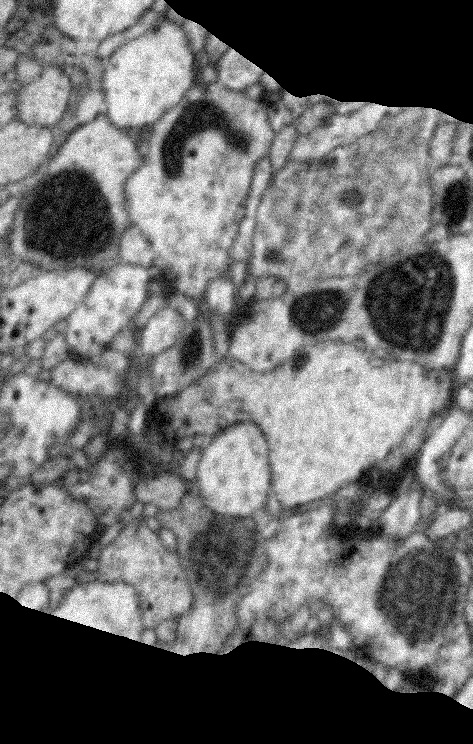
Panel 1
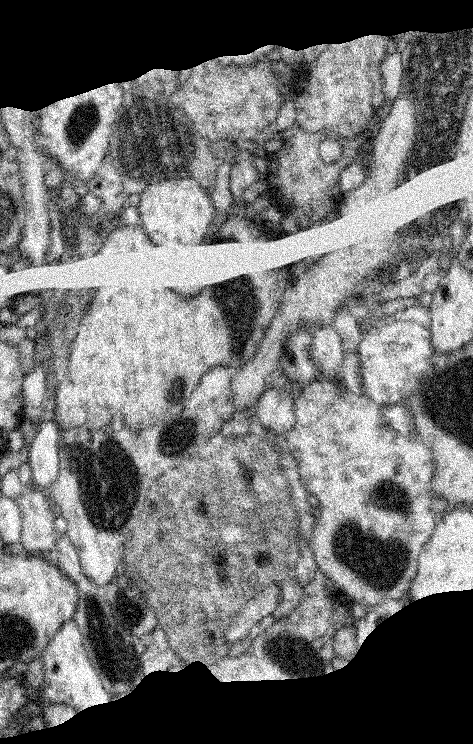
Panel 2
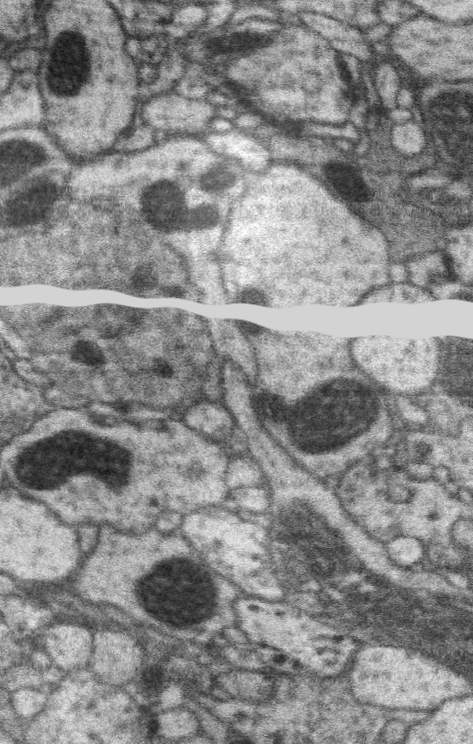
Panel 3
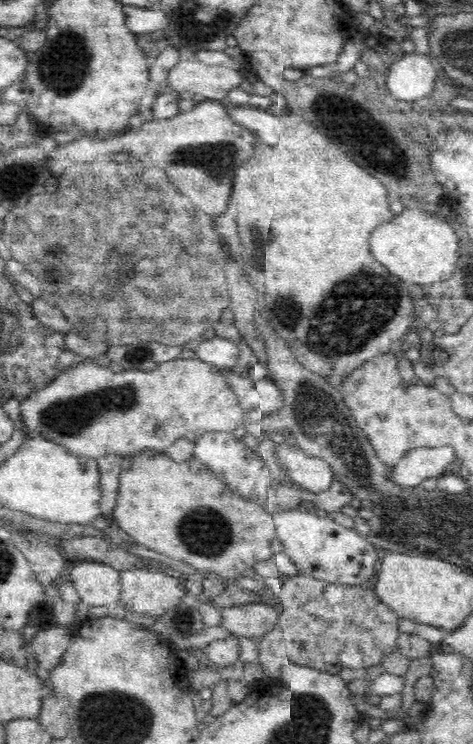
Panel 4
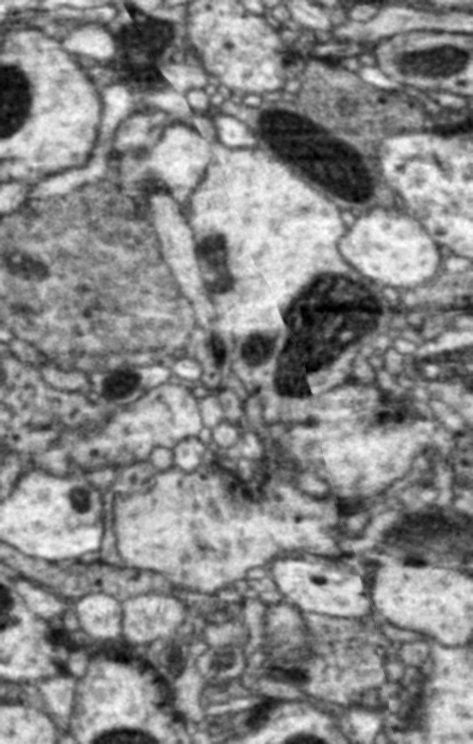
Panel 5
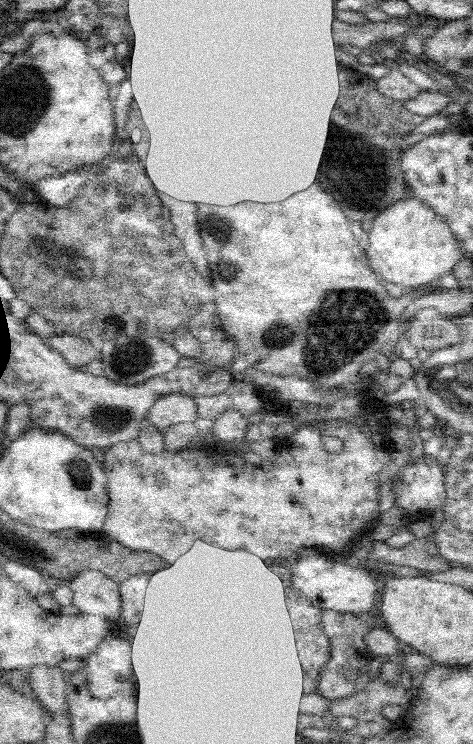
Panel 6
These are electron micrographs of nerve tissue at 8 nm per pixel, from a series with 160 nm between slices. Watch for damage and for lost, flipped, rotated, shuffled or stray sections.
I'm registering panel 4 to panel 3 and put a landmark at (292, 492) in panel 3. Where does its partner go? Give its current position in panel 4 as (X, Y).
(306, 392)

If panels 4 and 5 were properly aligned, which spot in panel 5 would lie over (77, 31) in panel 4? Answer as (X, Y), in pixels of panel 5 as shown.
(16, 61)

